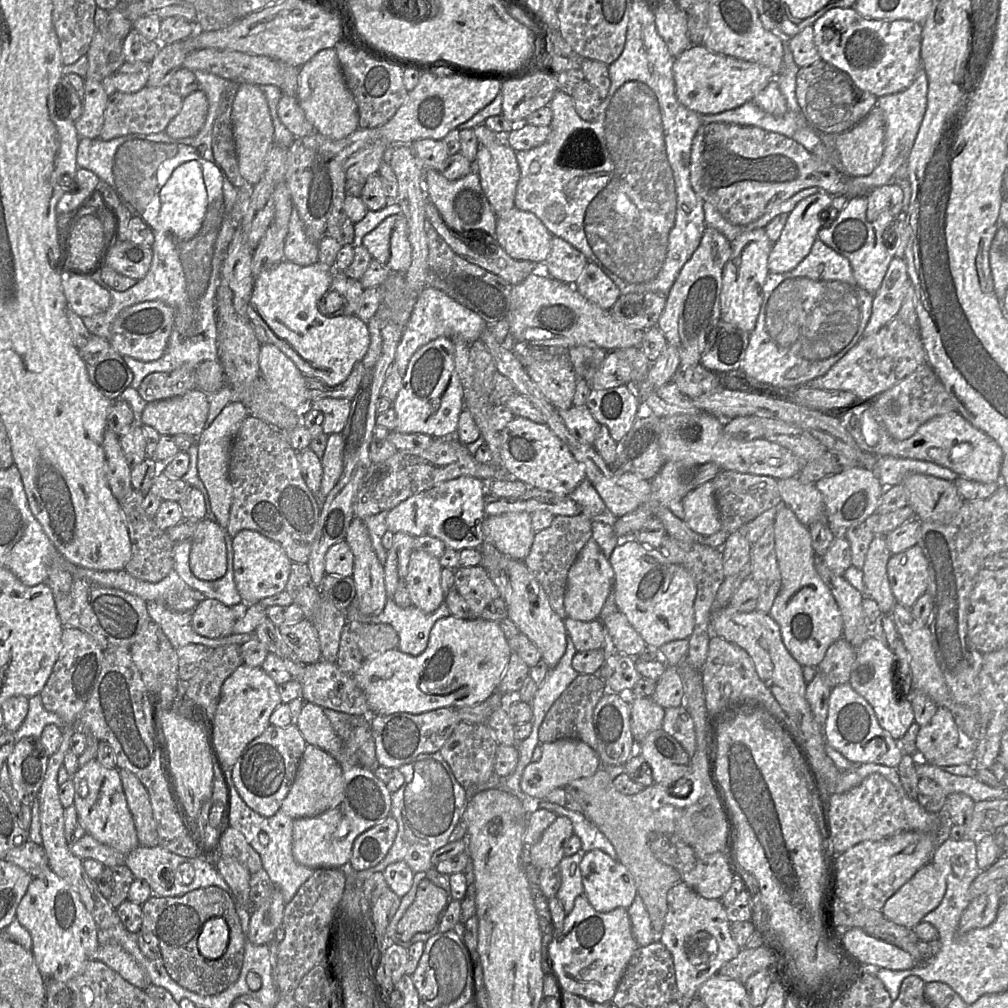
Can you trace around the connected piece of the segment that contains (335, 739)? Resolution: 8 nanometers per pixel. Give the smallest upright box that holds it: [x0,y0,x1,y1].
[295,702,343,757]

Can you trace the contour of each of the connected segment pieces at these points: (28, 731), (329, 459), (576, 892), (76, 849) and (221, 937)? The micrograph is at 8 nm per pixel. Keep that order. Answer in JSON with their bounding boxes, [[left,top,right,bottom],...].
[[14,694,63,743],[316,433,344,504],[555,850,585,916],[70,834,127,866],[197,917,229,960]]

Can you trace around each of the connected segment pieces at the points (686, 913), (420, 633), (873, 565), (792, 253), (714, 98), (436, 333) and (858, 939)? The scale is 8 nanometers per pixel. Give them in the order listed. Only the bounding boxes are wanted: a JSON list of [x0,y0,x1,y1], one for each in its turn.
[[660,882,741,1000],[345,597,451,656],[862,535,896,615],[768,192,833,273],[673,45,775,115],[394,287,487,375],[842,927,916,971]]

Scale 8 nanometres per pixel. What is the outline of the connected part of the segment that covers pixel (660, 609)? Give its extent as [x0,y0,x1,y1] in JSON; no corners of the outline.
[609,542,697,648]

